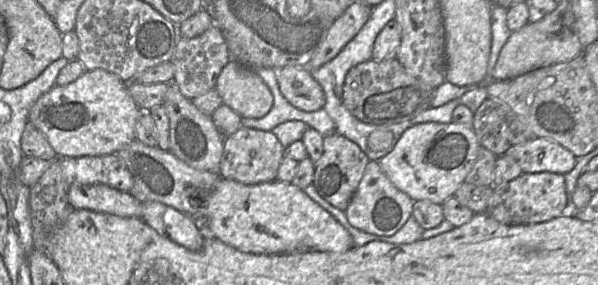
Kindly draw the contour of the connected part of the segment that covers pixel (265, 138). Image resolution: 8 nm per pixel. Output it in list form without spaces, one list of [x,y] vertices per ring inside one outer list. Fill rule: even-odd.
[[[245,126],[224,136],[223,152],[218,166],[219,176],[243,184],[258,184],[277,180],[279,166],[284,158],[284,147],[271,131]]]

